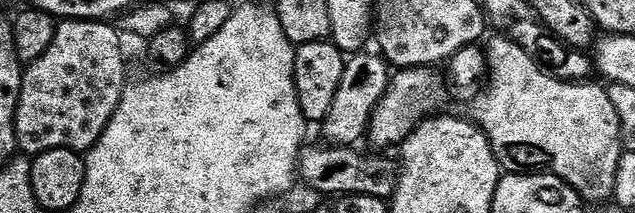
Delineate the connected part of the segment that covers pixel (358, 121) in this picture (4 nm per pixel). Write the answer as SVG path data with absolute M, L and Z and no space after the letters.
M363 50L351 55L344 66L340 86L336 90L336 99L332 110L328 110L326 119L321 121L320 128L327 141L334 146L354 146L358 139L365 137L370 125L370 118L380 98L384 98L386 88L390 85L392 68L377 51Z

